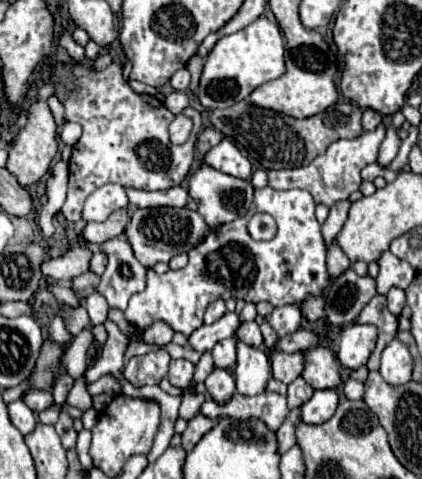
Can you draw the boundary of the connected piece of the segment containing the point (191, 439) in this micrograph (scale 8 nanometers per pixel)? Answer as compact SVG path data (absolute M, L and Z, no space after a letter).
M197 414L193 420L189 420L189 426L187 426L187 430L183 432L183 448L187 450L187 452L191 452L193 448L195 448L195 444L211 430L215 426L215 422L211 420L211 418L205 418L205 416L201 416L201 414Z

